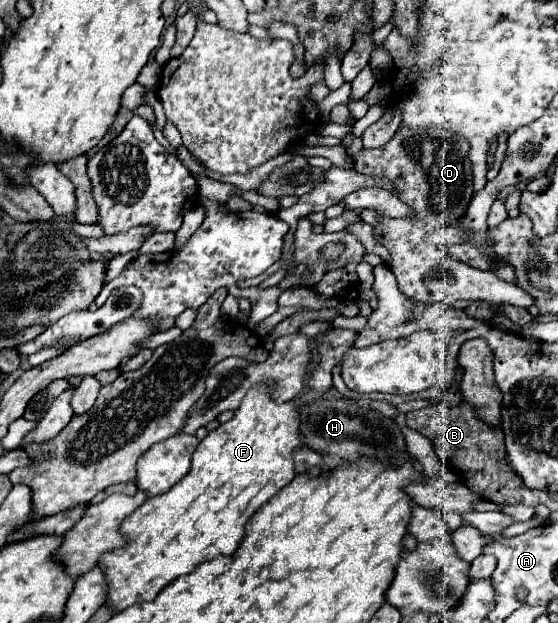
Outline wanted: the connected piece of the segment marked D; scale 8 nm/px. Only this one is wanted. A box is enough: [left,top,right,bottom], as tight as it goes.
[355,126,533,306]

